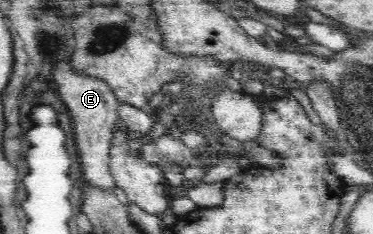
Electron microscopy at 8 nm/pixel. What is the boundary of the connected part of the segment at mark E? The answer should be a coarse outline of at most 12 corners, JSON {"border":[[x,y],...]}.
{"border":[[75,72],[53,79],[71,114],[83,180],[113,192],[109,165],[119,123],[105,80]]}

